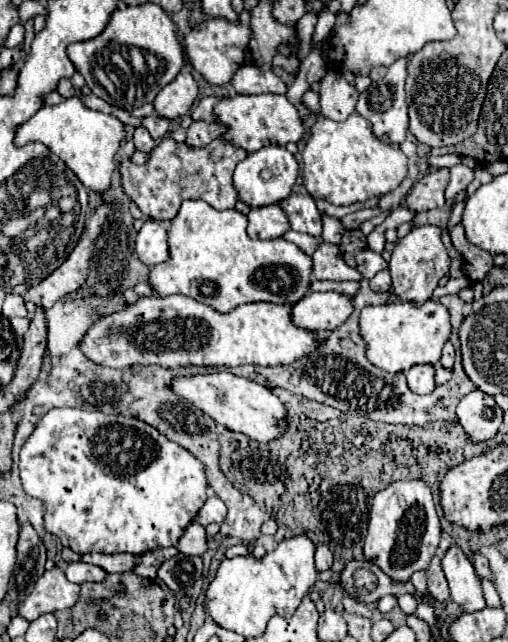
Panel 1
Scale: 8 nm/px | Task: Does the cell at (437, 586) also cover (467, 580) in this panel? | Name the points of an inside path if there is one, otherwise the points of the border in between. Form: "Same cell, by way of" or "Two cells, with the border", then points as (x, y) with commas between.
Two cells, with the border (442, 554), (441, 567), (443, 568), (445, 579), (448, 581), (449, 584), (450, 597)

